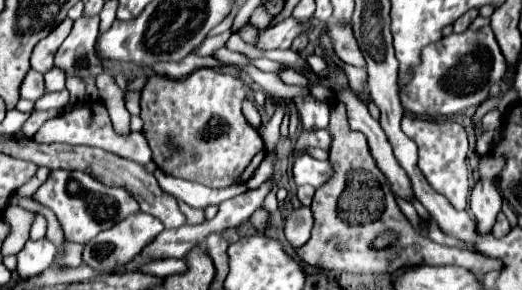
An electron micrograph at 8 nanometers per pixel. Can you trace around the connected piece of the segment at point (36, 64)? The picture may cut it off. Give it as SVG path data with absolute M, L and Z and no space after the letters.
M65 19L43 41L37 43L37 47L33 49L33 55L31 55L31 69L39 71L39 73L47 73L53 69L55 53L57 53L59 45L65 41L65 37L69 35L71 25L73 25L73 21Z

